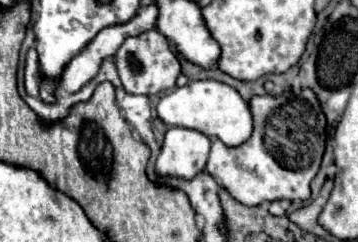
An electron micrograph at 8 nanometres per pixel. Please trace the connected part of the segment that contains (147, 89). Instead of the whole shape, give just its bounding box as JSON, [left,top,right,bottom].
[115,28,181,96]

